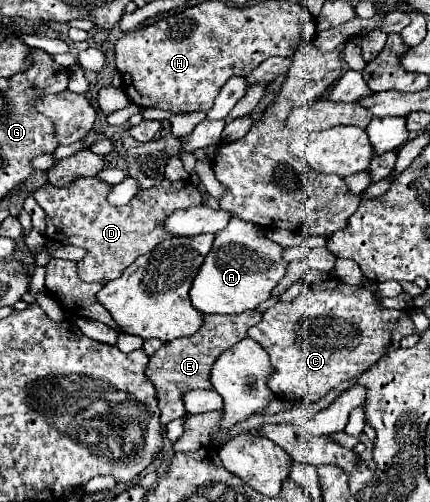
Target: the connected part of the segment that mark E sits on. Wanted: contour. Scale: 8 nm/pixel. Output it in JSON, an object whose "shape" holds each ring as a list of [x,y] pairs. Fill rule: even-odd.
{"shape":[[[249,310],[233,316],[205,316],[203,326],[193,334],[185,338],[175,338],[171,342],[165,342],[153,356],[147,368],[147,376],[153,380],[157,394],[159,394],[159,408],[161,408],[161,422],[167,424],[175,418],[185,416],[185,404],[183,396],[189,390],[209,390],[211,388],[211,366],[223,354],[227,348],[231,348],[235,342],[247,338],[247,330],[261,320],[261,312]]]}

